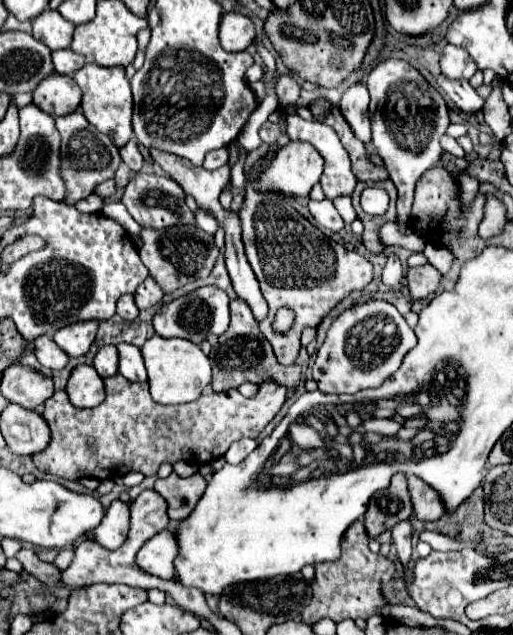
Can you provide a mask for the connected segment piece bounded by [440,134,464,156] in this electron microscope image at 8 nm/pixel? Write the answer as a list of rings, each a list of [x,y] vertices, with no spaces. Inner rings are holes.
[[[446,134],[440,138],[440,146],[442,146],[442,150],[448,150],[452,156],[464,156],[464,150],[460,148],[460,144]]]

